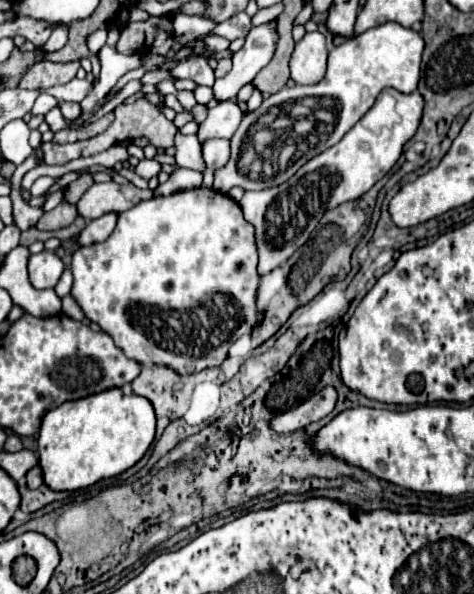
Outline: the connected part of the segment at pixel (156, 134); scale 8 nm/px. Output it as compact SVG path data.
M146 95L138 97L134 103L122 103L118 109L116 109L116 119L114 123L100 135L92 137L92 139L86 139L86 141L76 141L76 143L66 143L66 145L58 145L58 143L44 143L44 147L52 147L52 165L66 165L68 161L72 159L78 159L78 157L88 157L88 155L96 155L116 143L122 143L122 141L132 141L132 139L138 139L138 137L146 137L154 147L172 147L174 145L174 137L176 137L176 125L172 121L168 121L164 117L164 113L148 101Z

